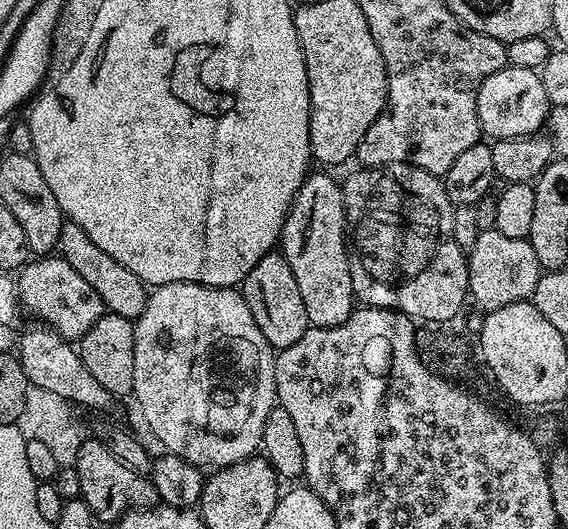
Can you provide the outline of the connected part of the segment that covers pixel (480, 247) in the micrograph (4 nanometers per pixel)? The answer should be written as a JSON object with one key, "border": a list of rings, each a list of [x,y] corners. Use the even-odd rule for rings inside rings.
{"border":[[[497,228],[480,232],[475,238],[475,246],[467,254],[469,261],[469,296],[484,310],[502,308],[520,300],[532,297],[543,269],[535,250],[531,250],[528,240],[507,238],[499,234]]]}

